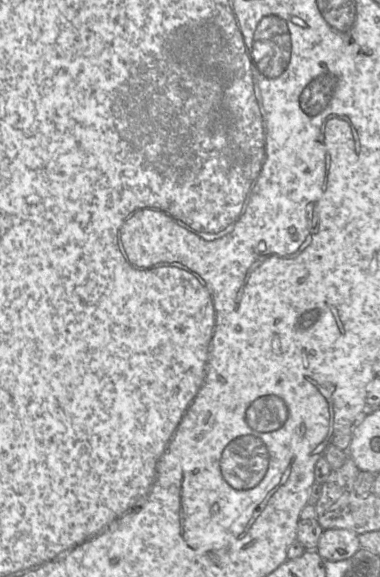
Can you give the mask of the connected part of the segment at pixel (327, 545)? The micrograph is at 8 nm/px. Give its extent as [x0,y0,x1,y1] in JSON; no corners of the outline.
[315,529,360,561]

